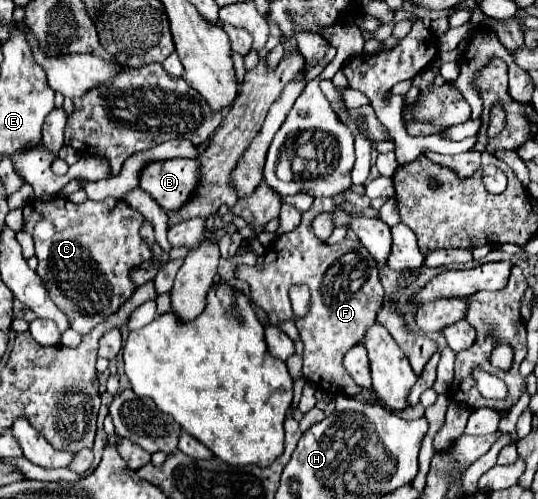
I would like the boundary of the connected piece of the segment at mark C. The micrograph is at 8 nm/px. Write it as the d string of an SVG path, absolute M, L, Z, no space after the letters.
M64 195L52 197L46 201L30 201L24 207L24 231L34 237L38 269L36 273L44 281L50 299L54 305L68 317L72 329L80 335L86 335L92 327L102 323L108 315L116 313L134 293L134 283L130 281L130 273L152 257L152 251L140 237L140 225L144 217L128 207L122 199L102 199L102 201L84 201L80 205L70 203Z

